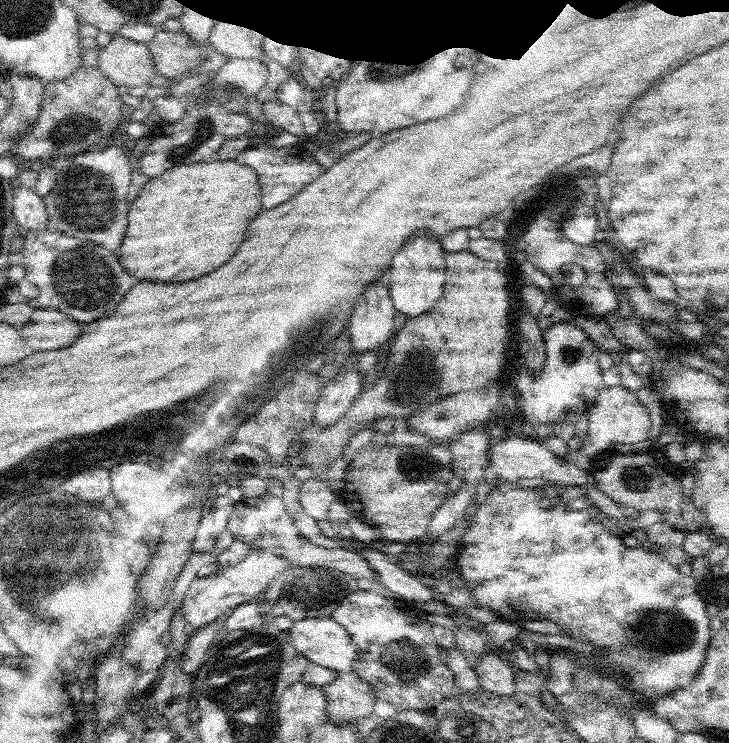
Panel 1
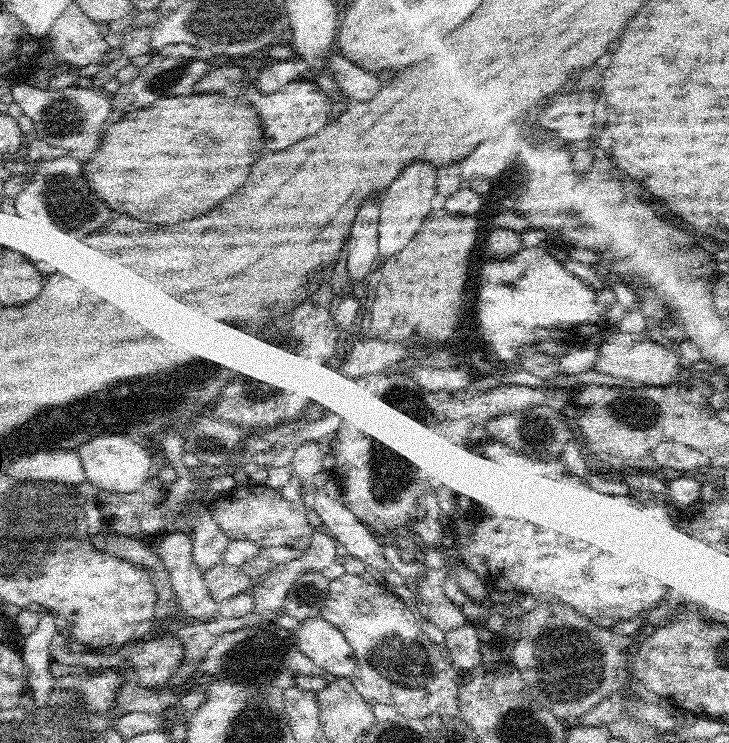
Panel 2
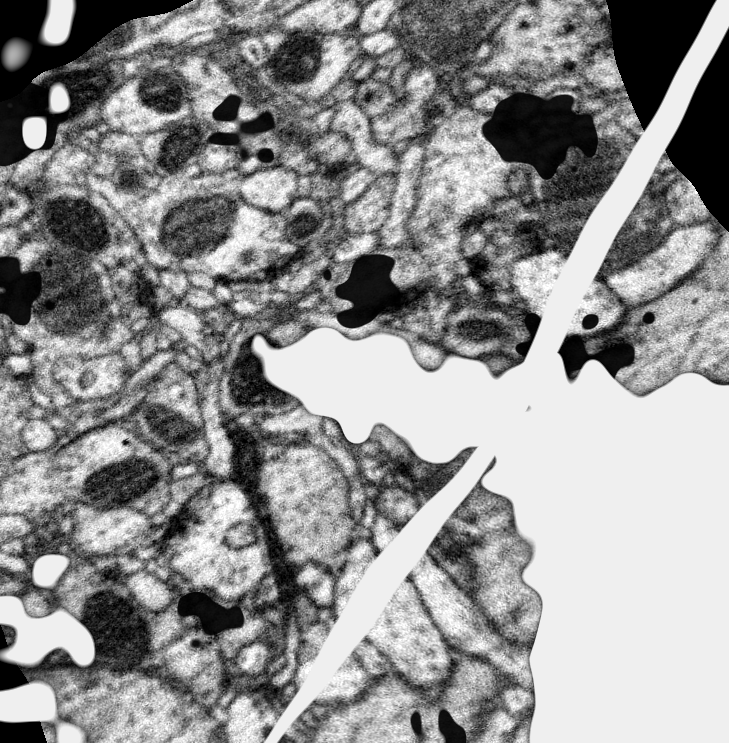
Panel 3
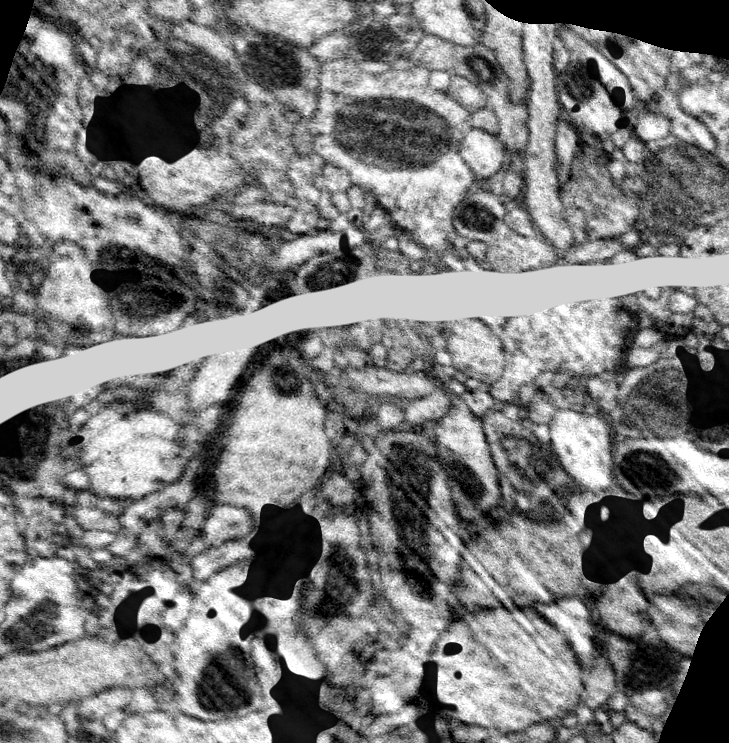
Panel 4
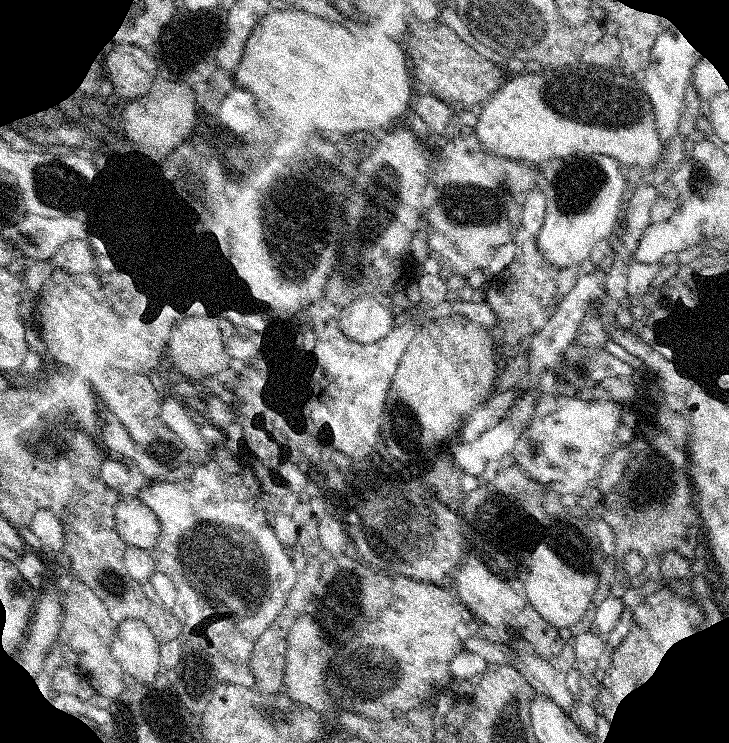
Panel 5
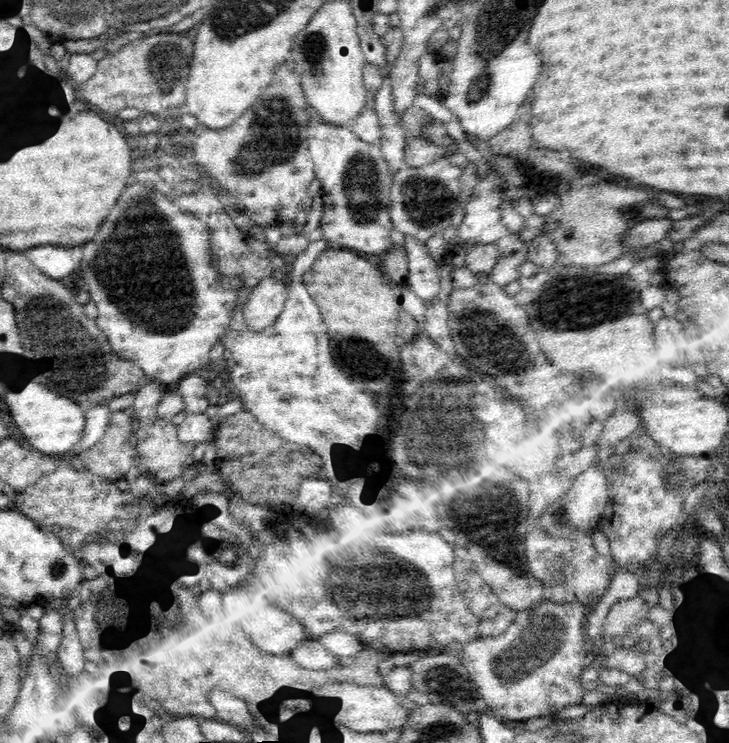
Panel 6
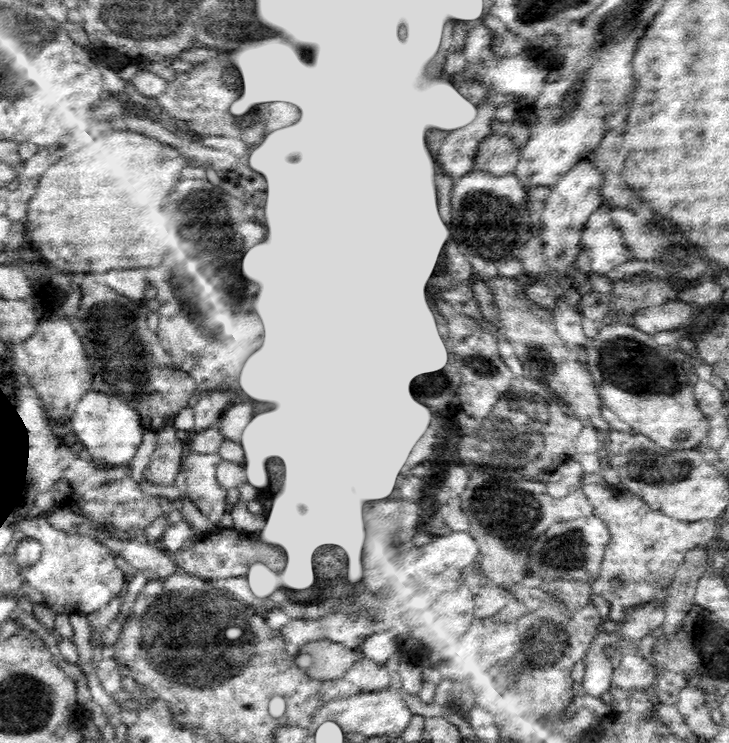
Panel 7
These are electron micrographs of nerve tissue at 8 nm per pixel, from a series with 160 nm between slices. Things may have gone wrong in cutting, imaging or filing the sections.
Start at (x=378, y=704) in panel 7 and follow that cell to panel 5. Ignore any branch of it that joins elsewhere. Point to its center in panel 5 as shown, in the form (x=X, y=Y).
(x=134, y=651)

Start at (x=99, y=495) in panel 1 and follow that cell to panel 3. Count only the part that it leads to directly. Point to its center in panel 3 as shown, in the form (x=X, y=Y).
(x=638, y=284)

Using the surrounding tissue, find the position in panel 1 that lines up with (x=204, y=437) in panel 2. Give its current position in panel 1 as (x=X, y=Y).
(x=220, y=446)

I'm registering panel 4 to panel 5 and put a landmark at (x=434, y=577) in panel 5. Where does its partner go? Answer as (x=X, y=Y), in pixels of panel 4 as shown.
(x=188, y=223)

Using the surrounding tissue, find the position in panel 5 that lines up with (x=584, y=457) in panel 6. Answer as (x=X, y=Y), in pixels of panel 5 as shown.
(x=467, y=641)

